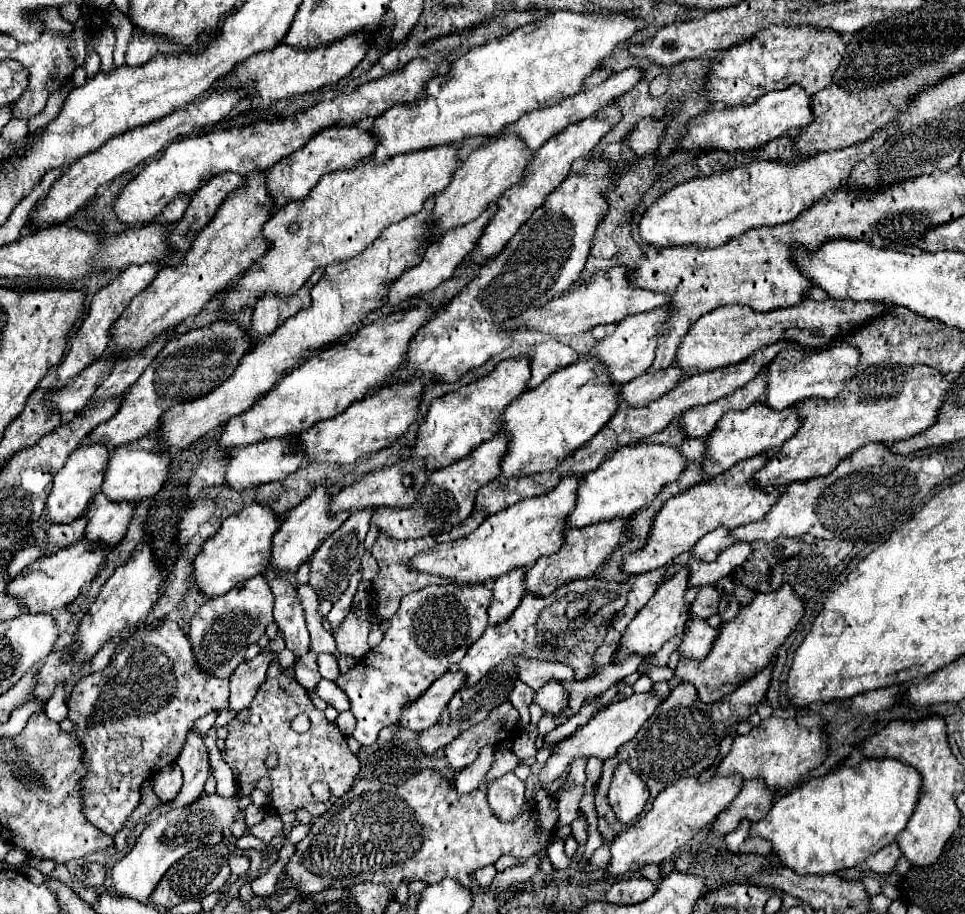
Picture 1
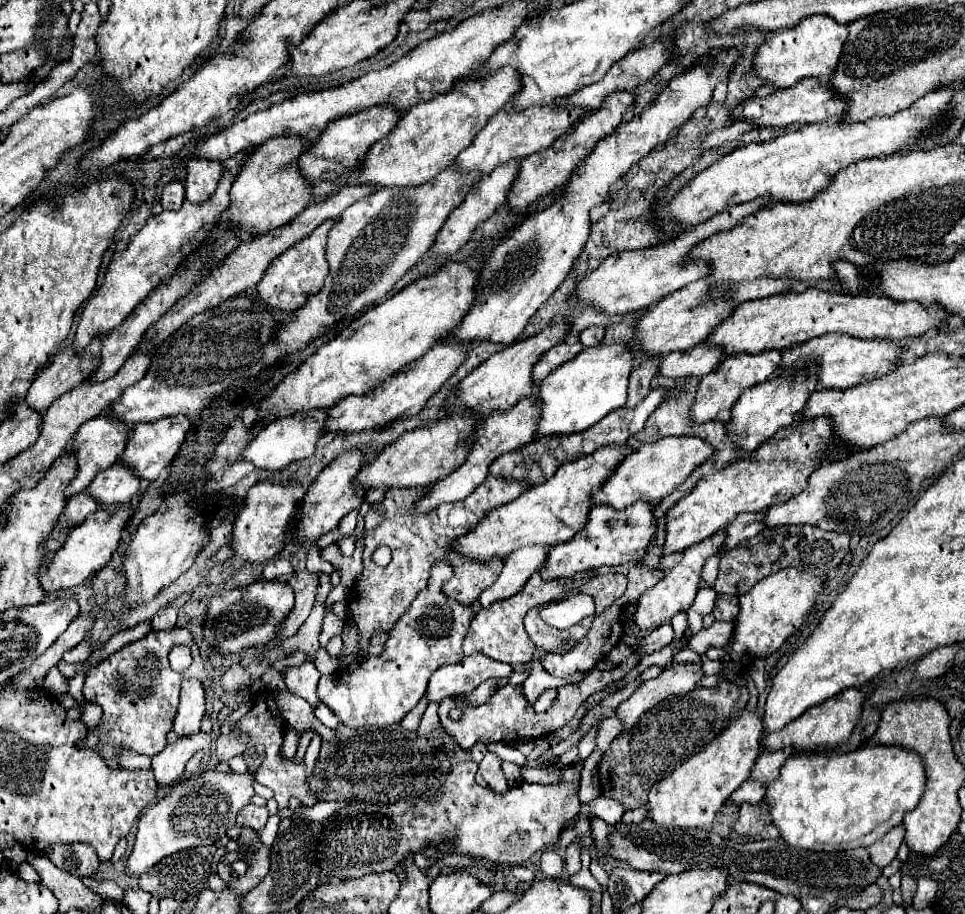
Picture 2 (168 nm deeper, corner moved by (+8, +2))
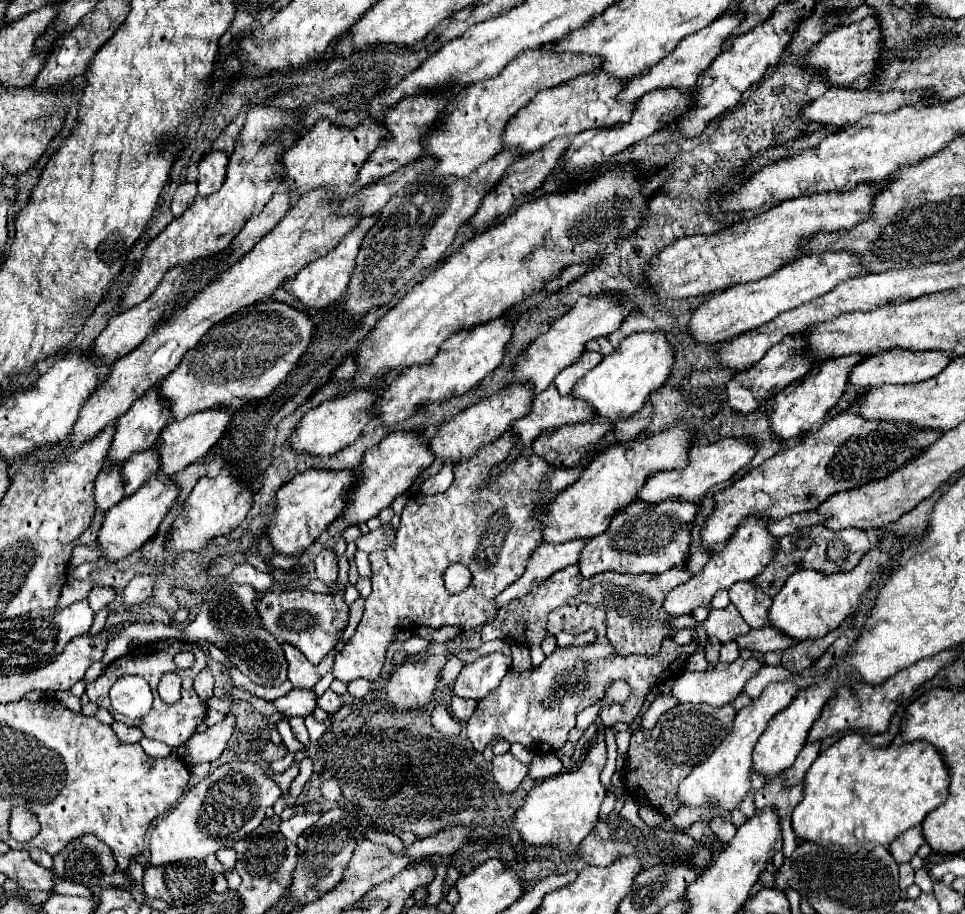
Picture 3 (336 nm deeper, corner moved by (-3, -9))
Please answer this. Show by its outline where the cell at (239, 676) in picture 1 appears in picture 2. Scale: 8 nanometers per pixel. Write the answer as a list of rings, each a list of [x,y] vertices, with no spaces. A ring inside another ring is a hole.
[[[298,571],[292,579],[290,585],[296,593],[296,605],[292,609],[292,613],[286,617],[286,621],[280,627],[280,635],[276,637],[276,641],[284,641],[286,637],[292,637],[298,627],[306,621],[306,617],[310,615],[310,609],[314,605],[314,597],[316,597],[316,589],[318,589],[318,577],[320,573],[310,573],[310,571]]]

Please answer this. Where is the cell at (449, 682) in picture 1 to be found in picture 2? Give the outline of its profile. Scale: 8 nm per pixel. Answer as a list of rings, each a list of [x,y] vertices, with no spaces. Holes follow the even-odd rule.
[[[472,653],[456,665],[440,667],[428,683],[428,695],[434,703],[440,703],[450,695],[470,695],[482,681],[490,677],[508,677],[510,673],[512,667],[508,663],[484,657],[482,653]]]

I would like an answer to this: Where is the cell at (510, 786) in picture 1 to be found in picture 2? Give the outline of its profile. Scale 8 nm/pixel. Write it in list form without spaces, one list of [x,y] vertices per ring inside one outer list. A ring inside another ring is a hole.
[[[486,753],[486,757],[480,761],[478,773],[476,773],[476,783],[482,787],[490,787],[496,793],[504,793],[508,789],[504,773],[502,773],[502,759],[494,753]]]

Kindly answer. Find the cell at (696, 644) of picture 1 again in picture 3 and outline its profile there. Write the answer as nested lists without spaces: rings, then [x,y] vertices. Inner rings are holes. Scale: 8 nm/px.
[[[769,626],[737,636],[735,642],[741,650],[751,650],[751,652],[771,652],[771,650],[785,650],[793,646],[791,640],[783,640],[783,636],[779,636],[779,632],[775,632],[775,628]]]

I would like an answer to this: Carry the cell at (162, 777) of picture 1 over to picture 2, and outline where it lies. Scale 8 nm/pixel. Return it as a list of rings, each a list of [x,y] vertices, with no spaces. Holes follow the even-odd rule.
[[[194,733],[192,737],[178,737],[176,743],[166,745],[162,753],[152,757],[152,769],[156,775],[156,781],[160,785],[170,785],[178,781],[184,775],[184,767],[188,759],[196,751],[208,751],[210,749],[210,735],[208,733]]]

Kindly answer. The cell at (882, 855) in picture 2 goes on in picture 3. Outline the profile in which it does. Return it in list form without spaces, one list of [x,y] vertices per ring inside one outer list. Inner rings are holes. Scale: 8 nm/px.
[[[915,826],[915,828],[903,832],[897,840],[893,840],[889,844],[889,852],[891,852],[891,856],[895,858],[897,864],[905,864],[915,856],[915,852],[919,850],[919,846],[923,842],[925,840],[923,840],[923,834],[921,834],[921,826]]]

